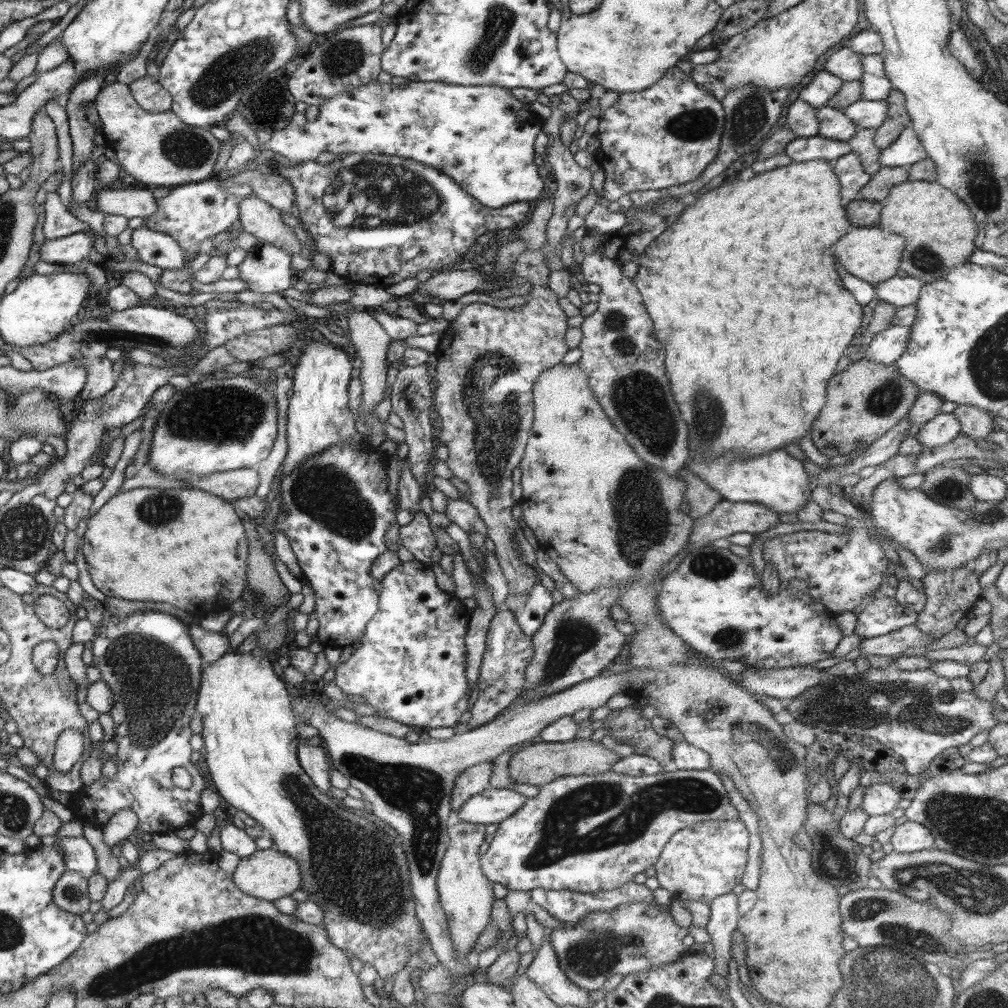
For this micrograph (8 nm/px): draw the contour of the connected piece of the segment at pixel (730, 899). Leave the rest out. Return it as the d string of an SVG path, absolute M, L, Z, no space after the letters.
M726 893L717 896L709 904L711 913L707 922L709 940L714 946L715 974L728 978L729 961L731 960L731 946L735 939L734 932L740 918L738 915L738 896Z

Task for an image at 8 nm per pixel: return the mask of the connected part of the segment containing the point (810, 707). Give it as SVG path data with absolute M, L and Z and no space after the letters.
M870 666L865 672L856 672L850 671L842 676L834 676L828 677L828 680L820 681L816 686L808 688L802 694L798 696L792 697L789 700L782 700L786 702L786 710L788 710L788 716L790 718L794 718L796 722L803 722L804 724L809 724L816 729L825 730L826 732L837 732L838 734L843 734L846 736L854 736L854 734L858 734L858 736L869 736L874 740L880 742L884 746L891 748L895 751L895 754L898 754L901 759L904 761L902 764L907 768L907 771L911 775L918 774L923 770L926 770L930 762L936 758L939 754L941 754L946 748L954 748L962 746L963 744L968 744L976 734L982 731L989 731L993 726L996 726L998 723L1002 723L994 719L992 715L992 711L994 710L994 706L997 708L1000 706L994 700L980 700L974 693L974 691L970 692L956 692L951 687L951 680L949 678L942 678L938 676L933 670L927 669L917 669L917 670L901 670L896 668L895 666L888 666L886 668L873 668Z

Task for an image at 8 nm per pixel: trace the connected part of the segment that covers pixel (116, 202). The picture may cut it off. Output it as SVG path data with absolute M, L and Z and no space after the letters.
M151 188L102 189L95 192L91 206L105 214L145 219L157 209L152 191Z

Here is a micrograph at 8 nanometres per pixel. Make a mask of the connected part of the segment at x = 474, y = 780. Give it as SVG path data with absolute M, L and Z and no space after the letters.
M493 761L471 766L456 777L453 791L451 792L451 810L458 812L462 805L490 787Z

